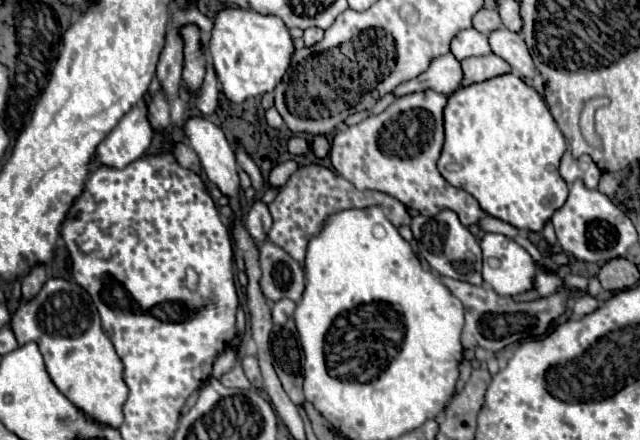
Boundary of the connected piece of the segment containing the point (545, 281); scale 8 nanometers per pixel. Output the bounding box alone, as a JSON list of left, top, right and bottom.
[515,270,563,300]

